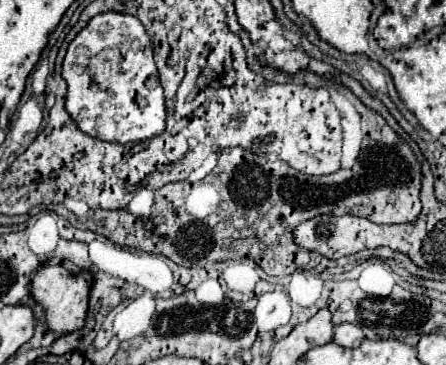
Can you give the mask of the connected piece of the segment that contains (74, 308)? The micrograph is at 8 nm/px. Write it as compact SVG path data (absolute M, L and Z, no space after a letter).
M45 265L37 271L31 281L33 299L45 309L47 325L55 333L71 333L83 327L87 317L87 301L89 301L89 283L81 273L73 273L63 265Z

